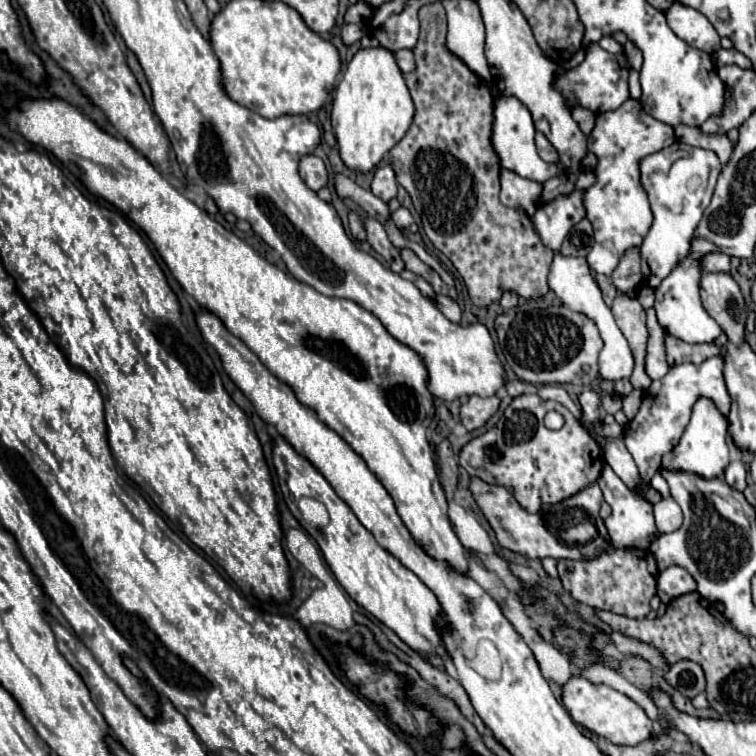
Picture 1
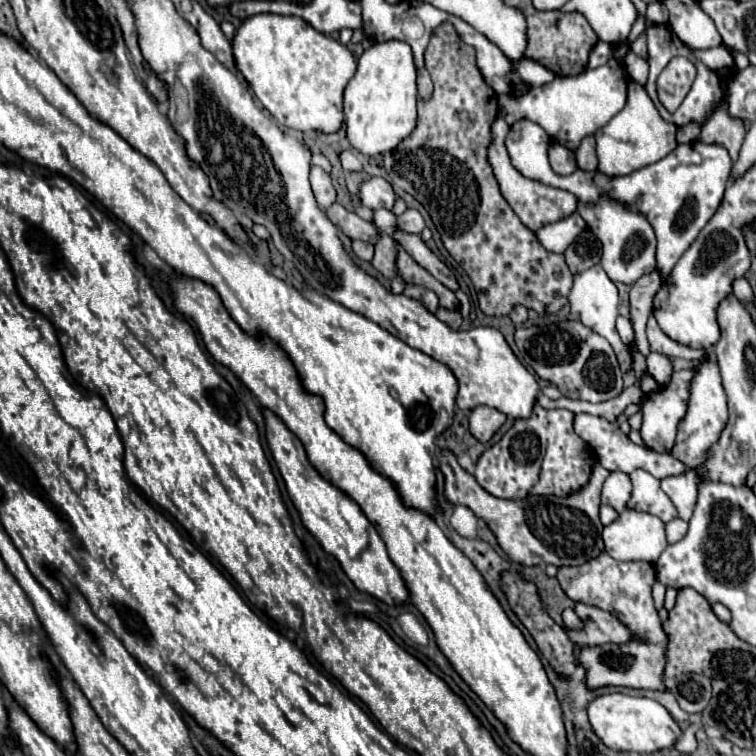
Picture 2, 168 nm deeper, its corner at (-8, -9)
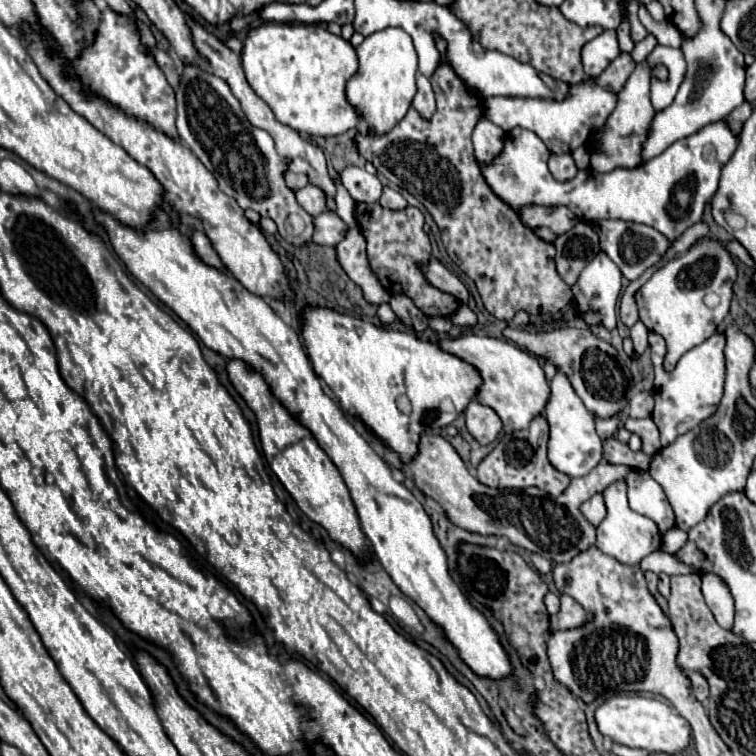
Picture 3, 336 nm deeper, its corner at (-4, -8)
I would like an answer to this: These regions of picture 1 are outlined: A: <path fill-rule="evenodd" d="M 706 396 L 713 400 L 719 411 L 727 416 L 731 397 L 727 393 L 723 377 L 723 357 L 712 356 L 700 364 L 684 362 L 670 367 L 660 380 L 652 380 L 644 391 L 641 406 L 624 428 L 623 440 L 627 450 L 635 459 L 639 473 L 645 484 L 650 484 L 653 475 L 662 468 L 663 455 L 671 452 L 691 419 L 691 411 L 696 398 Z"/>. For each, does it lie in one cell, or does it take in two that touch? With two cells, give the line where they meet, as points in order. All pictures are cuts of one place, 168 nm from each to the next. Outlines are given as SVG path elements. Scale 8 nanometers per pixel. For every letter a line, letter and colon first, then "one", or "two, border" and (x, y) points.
A: one

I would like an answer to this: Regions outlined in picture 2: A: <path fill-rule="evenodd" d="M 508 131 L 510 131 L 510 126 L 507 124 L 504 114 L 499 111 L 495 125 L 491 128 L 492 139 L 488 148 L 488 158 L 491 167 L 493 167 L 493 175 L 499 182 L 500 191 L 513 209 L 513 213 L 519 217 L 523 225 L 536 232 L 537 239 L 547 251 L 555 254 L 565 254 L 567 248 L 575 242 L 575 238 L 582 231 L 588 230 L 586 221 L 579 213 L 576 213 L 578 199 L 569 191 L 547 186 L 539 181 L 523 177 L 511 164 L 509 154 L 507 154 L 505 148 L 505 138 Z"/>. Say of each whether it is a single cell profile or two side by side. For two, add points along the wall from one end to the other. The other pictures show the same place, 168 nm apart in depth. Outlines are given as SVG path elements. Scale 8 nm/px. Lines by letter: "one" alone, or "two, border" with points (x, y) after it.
A: two, border (575, 213), (569, 214), (558, 221), (549, 222), (541, 226), (536, 232)

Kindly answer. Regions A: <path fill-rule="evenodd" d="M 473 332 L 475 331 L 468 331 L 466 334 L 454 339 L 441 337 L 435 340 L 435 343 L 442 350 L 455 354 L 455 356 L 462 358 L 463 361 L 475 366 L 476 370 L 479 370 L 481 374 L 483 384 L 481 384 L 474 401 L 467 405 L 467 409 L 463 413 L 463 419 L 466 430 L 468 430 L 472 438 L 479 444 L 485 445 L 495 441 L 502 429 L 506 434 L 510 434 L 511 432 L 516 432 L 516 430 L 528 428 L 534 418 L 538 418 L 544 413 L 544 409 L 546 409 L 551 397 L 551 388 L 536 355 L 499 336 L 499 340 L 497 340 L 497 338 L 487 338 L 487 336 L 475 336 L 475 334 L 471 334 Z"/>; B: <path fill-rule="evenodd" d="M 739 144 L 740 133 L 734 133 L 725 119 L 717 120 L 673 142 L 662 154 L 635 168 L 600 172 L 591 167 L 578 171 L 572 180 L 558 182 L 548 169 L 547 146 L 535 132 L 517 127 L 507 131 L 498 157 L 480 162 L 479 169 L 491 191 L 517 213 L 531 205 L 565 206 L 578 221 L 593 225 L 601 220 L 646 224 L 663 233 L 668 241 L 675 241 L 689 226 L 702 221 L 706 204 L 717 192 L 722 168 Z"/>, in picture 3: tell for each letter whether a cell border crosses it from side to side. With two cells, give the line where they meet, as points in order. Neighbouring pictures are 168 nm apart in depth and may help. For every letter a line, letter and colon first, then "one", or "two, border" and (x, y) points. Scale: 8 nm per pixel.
A: two, border (474, 401), (478, 400), (488, 405), (501, 420), (502, 428)
B: one

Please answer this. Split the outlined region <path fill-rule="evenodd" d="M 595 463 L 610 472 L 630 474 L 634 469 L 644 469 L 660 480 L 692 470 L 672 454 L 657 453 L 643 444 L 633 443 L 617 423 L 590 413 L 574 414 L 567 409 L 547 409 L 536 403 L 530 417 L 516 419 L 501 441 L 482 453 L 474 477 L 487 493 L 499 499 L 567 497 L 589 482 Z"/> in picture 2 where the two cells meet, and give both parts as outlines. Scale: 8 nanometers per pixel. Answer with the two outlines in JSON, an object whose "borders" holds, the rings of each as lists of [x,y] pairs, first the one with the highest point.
{"borders":[[[[536,403],[530,417],[518,418],[499,443],[479,457],[474,477],[487,493],[505,500],[567,497],[589,482],[596,456],[574,431],[575,414],[563,408],[547,409]]],[[[590,413],[575,414],[574,431],[590,445],[597,463],[610,472],[622,471],[622,473],[630,474],[638,468],[644,469],[656,479],[662,480],[665,477],[683,475],[692,470],[685,463],[679,462],[679,459],[673,457],[672,454],[657,453],[648,449],[648,447],[644,447],[643,444],[633,443],[628,434],[622,433],[622,429],[617,423],[603,417],[596,417],[596,415],[590,415]]]]}

